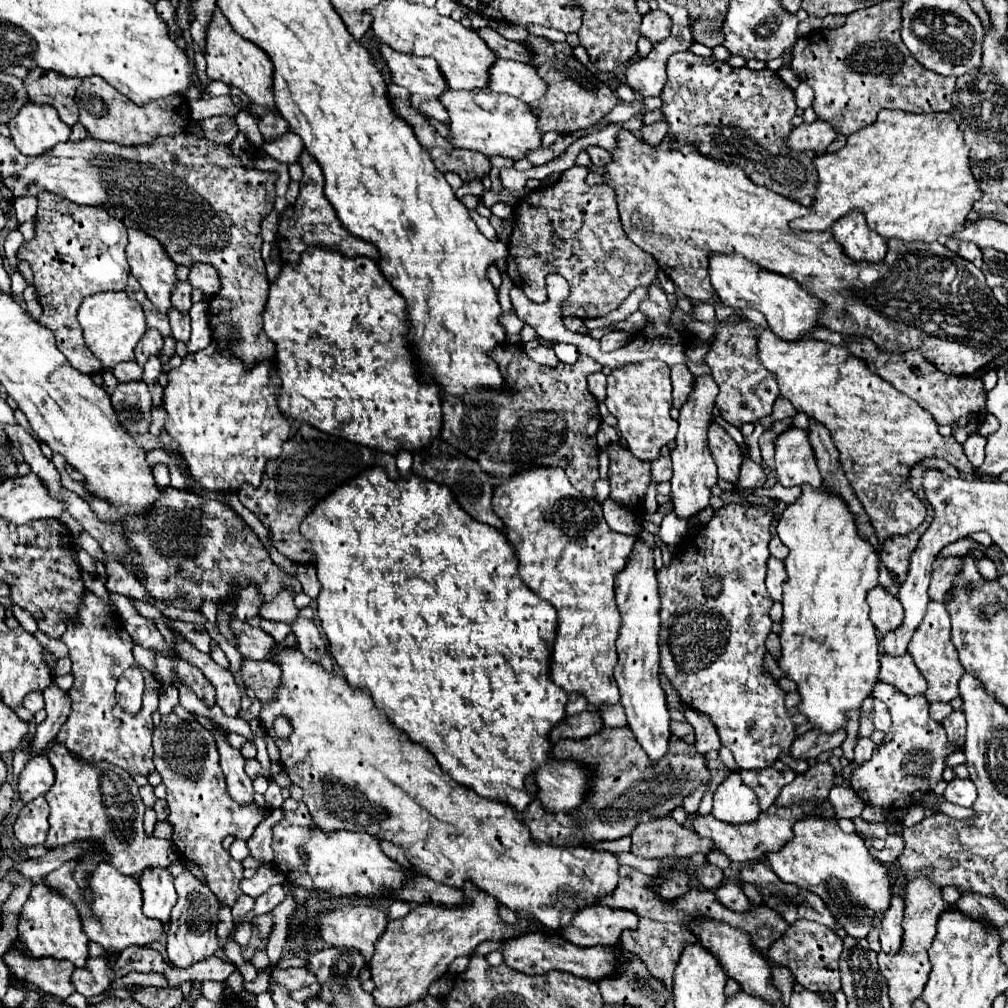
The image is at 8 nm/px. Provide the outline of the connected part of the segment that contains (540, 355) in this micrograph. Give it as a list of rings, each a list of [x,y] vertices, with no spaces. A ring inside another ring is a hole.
[[[537,340],[523,344],[523,348],[525,348],[527,356],[531,356],[537,364],[545,364],[545,366],[557,366],[559,364],[559,358],[557,358],[555,350],[541,346]]]

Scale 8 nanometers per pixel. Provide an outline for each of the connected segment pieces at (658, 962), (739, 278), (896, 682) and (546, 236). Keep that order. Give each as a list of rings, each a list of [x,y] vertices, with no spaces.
[[[641,918],[639,928],[635,932],[627,930],[621,936],[621,946],[625,950],[633,952],[647,966],[647,970],[651,970],[651,976],[655,976],[657,980],[663,982],[669,996],[673,996],[673,972],[675,972],[675,966],[677,966],[677,962],[681,958],[681,952],[685,950],[685,946],[695,944],[695,942],[697,942],[697,938],[687,928],[683,928],[679,924],[655,922],[655,920],[649,920],[649,918]]]
[[[711,254],[709,278],[719,300],[725,306],[759,310],[769,322],[769,328],[783,340],[799,340],[801,334],[807,334],[807,330],[813,330],[815,326],[819,326],[817,316],[821,312],[821,304],[817,298],[803,292],[803,288],[795,280],[763,270],[759,264],[739,254],[731,254],[731,256]]]
[[[911,654],[905,656],[883,656],[881,658],[881,670],[879,680],[885,684],[895,686],[901,690],[901,694],[907,694],[909,698],[915,694],[925,694],[927,682],[921,676],[919,668],[915,666]]]
[[[573,166],[565,170],[555,184],[537,188],[529,192],[525,198],[521,198],[521,202],[515,208],[513,234],[507,244],[509,246],[507,274],[533,302],[547,302],[545,278],[547,274],[559,274],[571,286],[569,298],[561,304],[561,314],[577,318],[599,318],[619,308],[619,304],[637,286],[649,286],[657,278],[655,274],[659,266],[655,258],[651,258],[651,254],[643,252],[625,236],[615,206],[615,192],[607,188],[607,184],[587,186],[585,184],[587,172],[589,172],[587,166]]]

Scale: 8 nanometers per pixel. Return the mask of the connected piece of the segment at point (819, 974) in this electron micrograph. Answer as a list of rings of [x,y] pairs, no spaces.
[[[799,920],[793,922],[791,928],[779,938],[769,950],[767,958],[769,962],[783,964],[791,970],[795,980],[807,988],[807,990],[839,990],[839,956],[843,952],[843,940],[827,926],[811,922],[811,920]]]

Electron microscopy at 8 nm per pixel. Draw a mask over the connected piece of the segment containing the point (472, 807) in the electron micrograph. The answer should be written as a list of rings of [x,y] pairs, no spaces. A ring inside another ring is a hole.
[[[273,646],[269,660],[279,664],[281,684],[275,698],[263,702],[259,720],[267,734],[275,738],[281,764],[291,782],[305,792],[303,802],[309,808],[315,828],[325,832],[367,832],[377,840],[389,840],[401,846],[413,868],[427,878],[455,888],[473,882],[499,904],[513,912],[523,910],[551,930],[569,926],[573,914],[583,906],[593,906],[615,890],[619,882],[619,862],[615,854],[589,848],[549,846],[533,840],[529,828],[509,804],[481,798],[471,788],[465,788],[443,774],[425,746],[407,738],[377,706],[373,706],[375,702],[369,692],[351,686],[339,672],[327,672],[321,664],[311,662],[299,648],[277,650],[277,646]],[[279,716],[285,716],[293,728],[285,740],[277,738],[273,730],[273,722]]]

